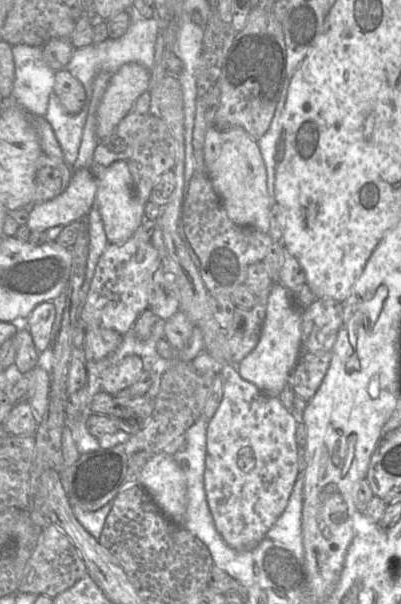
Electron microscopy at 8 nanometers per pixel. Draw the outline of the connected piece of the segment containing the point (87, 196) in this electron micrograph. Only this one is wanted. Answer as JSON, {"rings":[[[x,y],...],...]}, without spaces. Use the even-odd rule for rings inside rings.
{"rings":[[[90,169],[73,170],[70,183],[61,195],[30,206],[26,226],[31,231],[47,230],[85,219],[94,206],[96,192],[97,181]]]}

